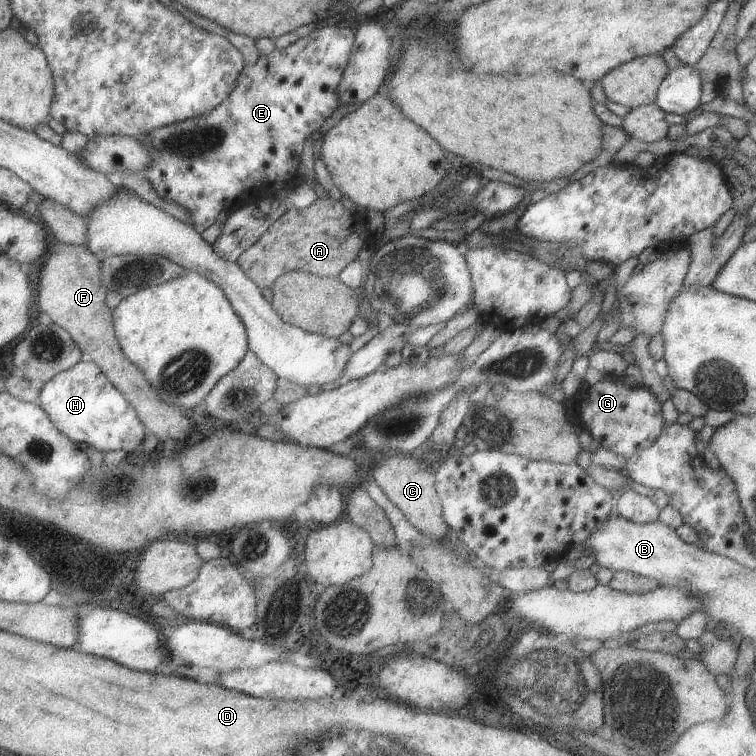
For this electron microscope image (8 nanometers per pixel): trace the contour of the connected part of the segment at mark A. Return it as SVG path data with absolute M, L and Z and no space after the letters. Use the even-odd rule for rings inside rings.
M331 197L317 198L312 205L305 208L291 208L283 216L280 216L269 230L259 239L257 244L251 246L241 254L238 263L248 274L249 278L259 288L271 289L277 279L287 272L303 270L317 276L340 276L341 271L357 258L359 250L370 245L373 239L371 230L367 226L365 213L359 215L351 212L342 199Z

